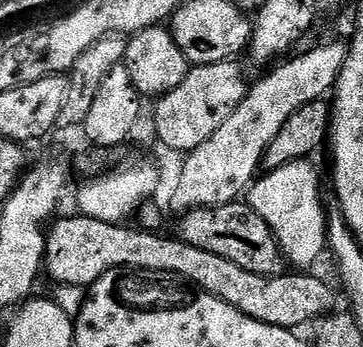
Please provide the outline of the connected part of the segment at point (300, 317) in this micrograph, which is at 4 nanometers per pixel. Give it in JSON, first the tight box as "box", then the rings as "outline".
{"box":[43,216,336,331],"outline":[[[83,216],[76,218],[57,217],[47,231],[43,269],[53,278],[53,283],[61,286],[78,286],[87,288],[92,286],[104,274],[109,274],[114,268],[134,268],[135,270],[149,270],[150,272],[170,272],[182,276],[186,281],[193,282],[198,288],[210,292],[218,300],[238,308],[246,316],[258,320],[262,324],[280,326],[284,330],[295,331],[296,326],[307,327],[316,319],[323,317],[333,309],[336,294],[320,278],[315,278],[312,272],[281,272],[271,276],[246,272],[246,268],[238,268],[238,264],[230,264],[230,260],[222,260],[222,256],[214,256],[214,252],[202,252],[202,248],[194,248],[194,244],[186,244],[178,236],[163,238],[163,233],[153,232],[143,228],[131,230],[128,224],[94,220]]]}

